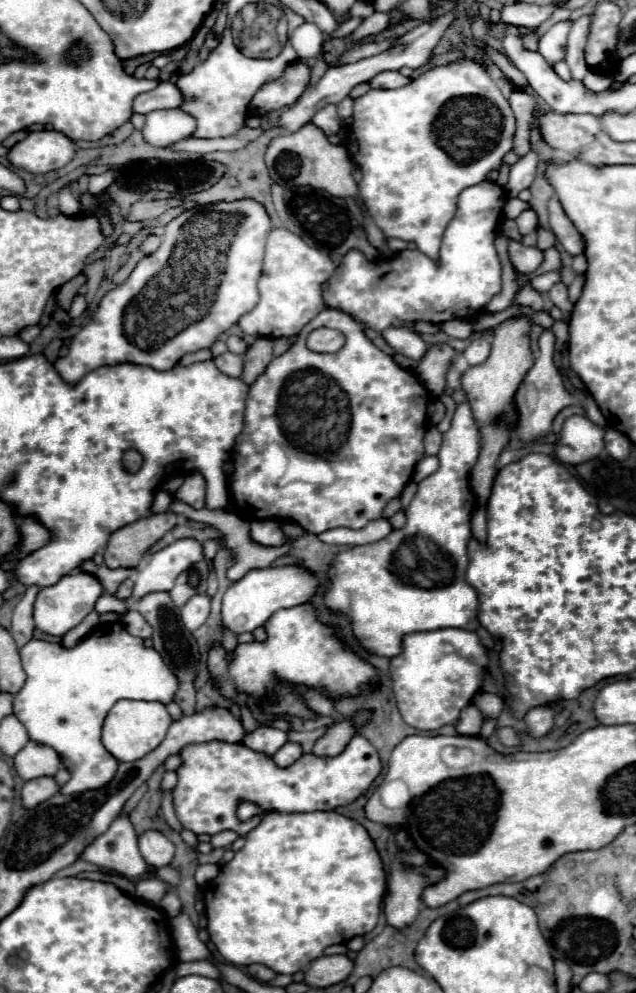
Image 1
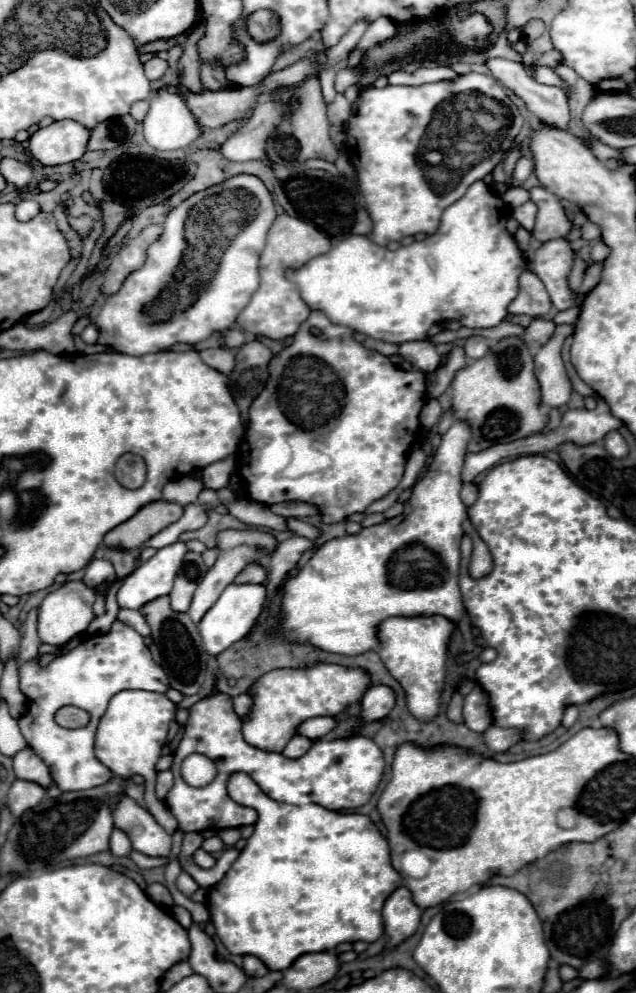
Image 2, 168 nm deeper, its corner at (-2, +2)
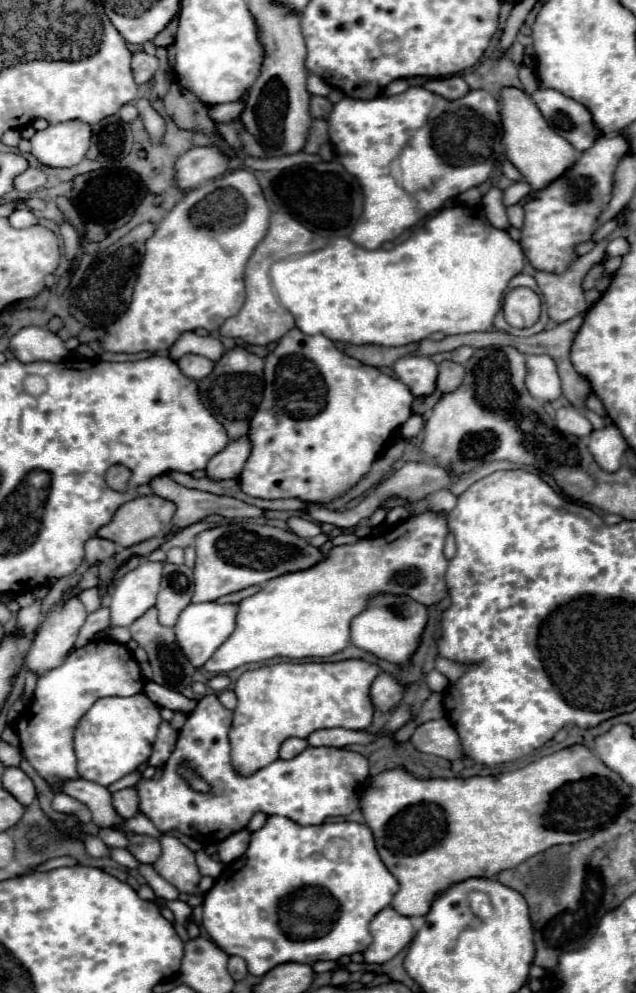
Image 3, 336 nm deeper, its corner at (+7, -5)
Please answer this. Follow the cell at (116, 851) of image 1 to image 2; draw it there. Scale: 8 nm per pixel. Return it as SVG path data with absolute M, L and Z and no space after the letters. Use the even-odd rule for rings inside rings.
M113 829L113 833L111 833L111 853L125 857L129 851L131 851L129 837L121 829Z

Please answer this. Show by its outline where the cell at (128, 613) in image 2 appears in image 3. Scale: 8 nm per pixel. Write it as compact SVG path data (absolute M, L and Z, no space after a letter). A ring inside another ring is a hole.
M100 608L92 614L88 614L84 626L80 628L80 634L78 634L78 640L74 644L74 648L82 648L84 644L88 644L96 632L102 632L110 626L110 610L108 608Z

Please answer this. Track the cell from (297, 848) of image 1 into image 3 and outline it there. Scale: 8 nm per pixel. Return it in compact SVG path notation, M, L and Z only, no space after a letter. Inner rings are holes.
M268 816L266 824L252 832L250 844L246 848L246 852L224 866L222 874L216 878L216 884L210 888L210 892L206 892L204 896L204 930L208 932L208 936L212 938L212 942L222 948L226 954L230 956L240 956L246 960L250 974L254 976L264 976L268 970L272 970L278 964L284 962L318 962L318 960L338 960L340 956L350 956L354 952L364 952L370 942L370 930L368 924L370 920L386 906L390 906L394 894L398 892L398 880L388 872L388 868L382 864L378 852L376 852L376 844L374 844L374 836L370 832L370 828L366 824L358 824L358 822L328 822L328 824L320 824L320 826L300 826L294 820L286 818L286 816Z

